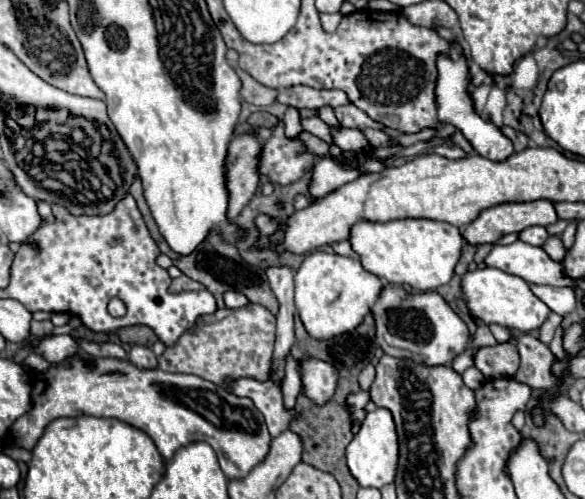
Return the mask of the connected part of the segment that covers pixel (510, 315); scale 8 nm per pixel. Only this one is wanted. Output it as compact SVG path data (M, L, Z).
M493 267L467 271L461 277L461 297L471 317L481 319L485 325L501 325L501 327L521 331L521 333L539 329L543 321L547 319L547 315L551 313L549 307L531 293L527 281L515 275L507 275L505 271L493 269Z

